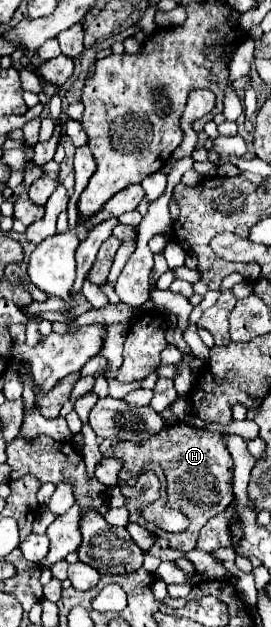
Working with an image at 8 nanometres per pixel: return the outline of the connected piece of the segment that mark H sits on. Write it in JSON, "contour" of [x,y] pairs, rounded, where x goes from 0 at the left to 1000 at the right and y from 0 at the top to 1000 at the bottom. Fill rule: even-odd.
{"contour":[[[675,671],[646,678],[616,678],[601,687],[572,694],[572,700],[550,700],[550,707],[531,710],[491,710],[480,703],[435,705],[410,713],[417,729],[454,735],[454,748],[439,754],[439,780],[461,793],[476,793],[476,774],[454,764],[476,764],[476,751],[520,751],[542,738],[587,738],[609,751],[616,761],[616,809],[653,812],[697,825],[697,841],[675,850],[616,850],[557,834],[542,834],[520,821],[506,821],[498,812],[483,812],[483,831],[513,834],[520,841],[550,844],[579,856],[609,856],[624,864],[624,872],[675,879],[705,879],[720,872],[734,844],[793,821],[830,815],[845,802],[860,799],[860,729],[845,726],[830,707],[815,703],[808,691],[779,691],[756,684],[705,681]]]}

